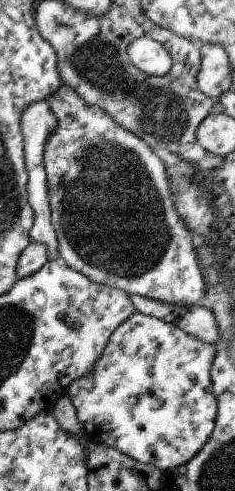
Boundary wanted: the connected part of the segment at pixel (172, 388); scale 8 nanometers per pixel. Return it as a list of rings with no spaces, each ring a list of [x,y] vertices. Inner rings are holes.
[[[136,311],[132,314],[130,320],[123,322],[115,330],[114,336],[110,338],[107,348],[104,349],[103,356],[99,358],[99,362],[96,362],[95,370],[92,370],[90,374],[86,374],[82,379],[72,383],[70,395],[72,400],[74,400],[80,420],[84,424],[84,430],[91,444],[102,443],[106,446],[114,447],[116,450],[120,450],[122,454],[136,460],[136,462],[141,462],[146,466],[157,466],[158,470],[165,475],[169,471],[178,468],[178,466],[186,465],[207,444],[215,427],[217,402],[213,393],[212,380],[210,380],[210,370],[212,370],[212,358],[216,356],[218,350],[219,346],[202,342],[197,336],[188,334],[187,331],[179,326],[174,326],[172,323],[164,322],[163,319]]]

